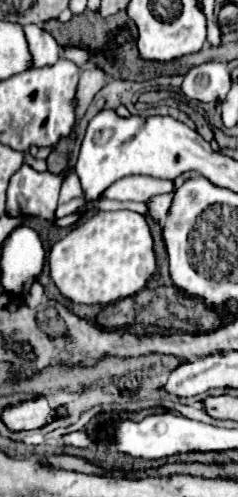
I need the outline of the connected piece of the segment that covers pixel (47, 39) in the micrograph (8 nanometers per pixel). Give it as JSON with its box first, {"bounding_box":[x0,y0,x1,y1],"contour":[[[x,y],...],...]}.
{"bounding_box":[24,24,60,68],"contour":[[[40,24],[24,26],[24,32],[28,40],[28,50],[32,56],[32,68],[52,66],[60,58],[60,48],[56,40],[46,30],[42,30]]]}

